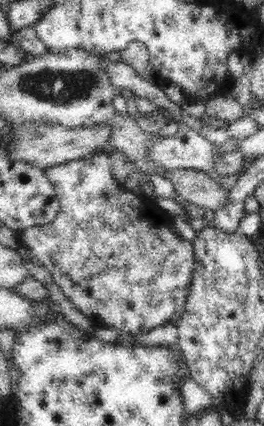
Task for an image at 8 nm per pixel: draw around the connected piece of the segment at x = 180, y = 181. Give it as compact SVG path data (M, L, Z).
M190 169L169 171L169 179L178 195L189 204L216 211L230 204L230 192L206 172Z

